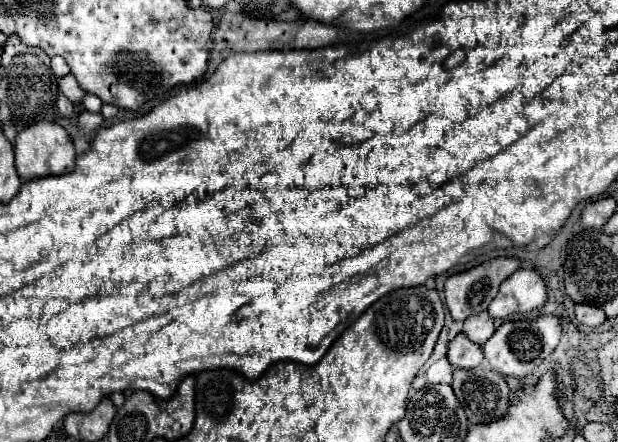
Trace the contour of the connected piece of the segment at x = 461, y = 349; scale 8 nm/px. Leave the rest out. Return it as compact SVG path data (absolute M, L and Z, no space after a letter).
M458 333L448 343L448 361L456 369L474 369L482 363L484 353L480 351L480 345L472 343L464 333Z

